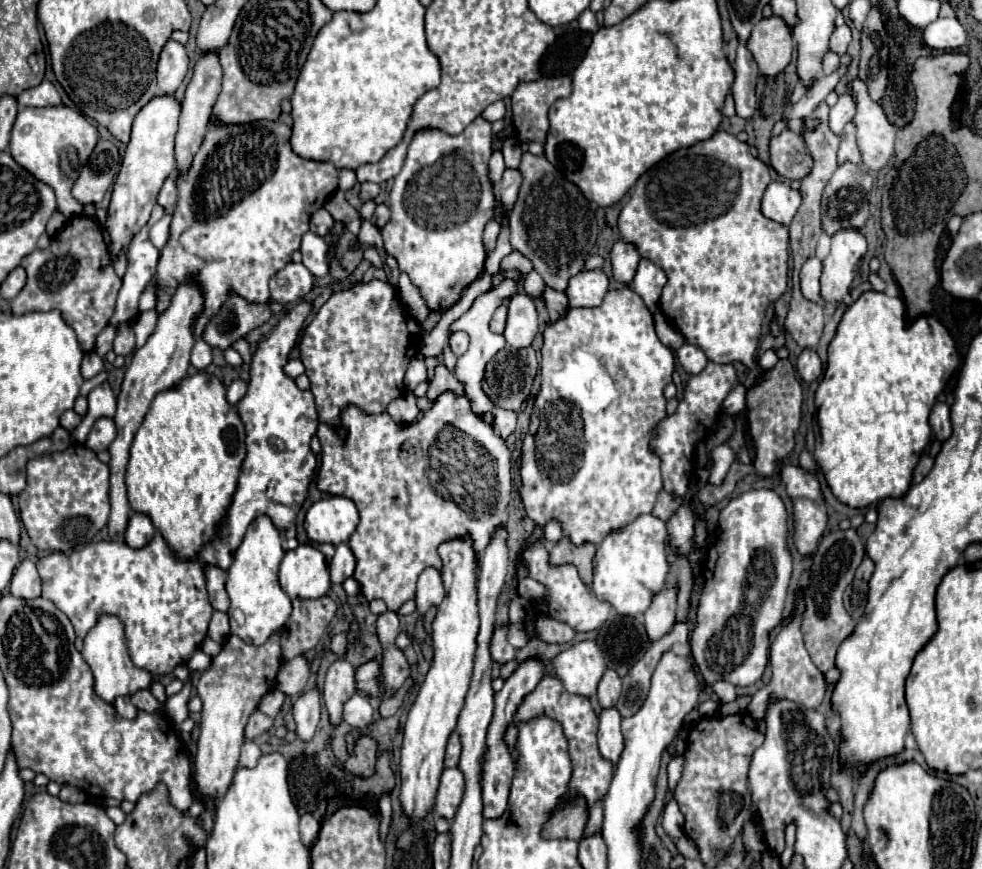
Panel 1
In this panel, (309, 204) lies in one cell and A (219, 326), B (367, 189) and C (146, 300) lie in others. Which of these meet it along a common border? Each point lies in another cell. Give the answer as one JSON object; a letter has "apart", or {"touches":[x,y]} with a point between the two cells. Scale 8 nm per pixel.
{"A":{"touches":[225,300]},"B":"apart","C":{"touches":[156,293]}}

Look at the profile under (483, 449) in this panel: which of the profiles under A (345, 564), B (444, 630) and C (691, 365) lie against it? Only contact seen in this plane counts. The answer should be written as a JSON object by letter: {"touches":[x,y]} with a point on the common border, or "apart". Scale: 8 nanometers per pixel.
{"A":{"touches":[355,557]},"B":{"touches":[453,538]},"C":"apart"}

